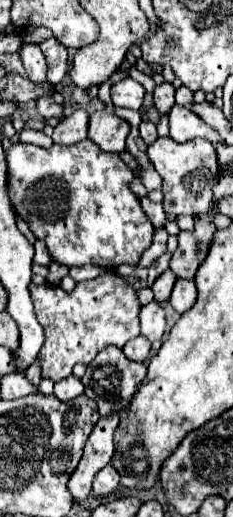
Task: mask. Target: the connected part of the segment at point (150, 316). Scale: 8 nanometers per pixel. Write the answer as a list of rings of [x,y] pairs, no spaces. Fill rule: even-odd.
[[[151,301],[151,303],[143,305],[141,313],[139,313],[139,319],[141,319],[141,335],[143,337],[147,337],[149,341],[155,341],[155,339],[163,337],[165,311],[161,309],[159,303]]]

